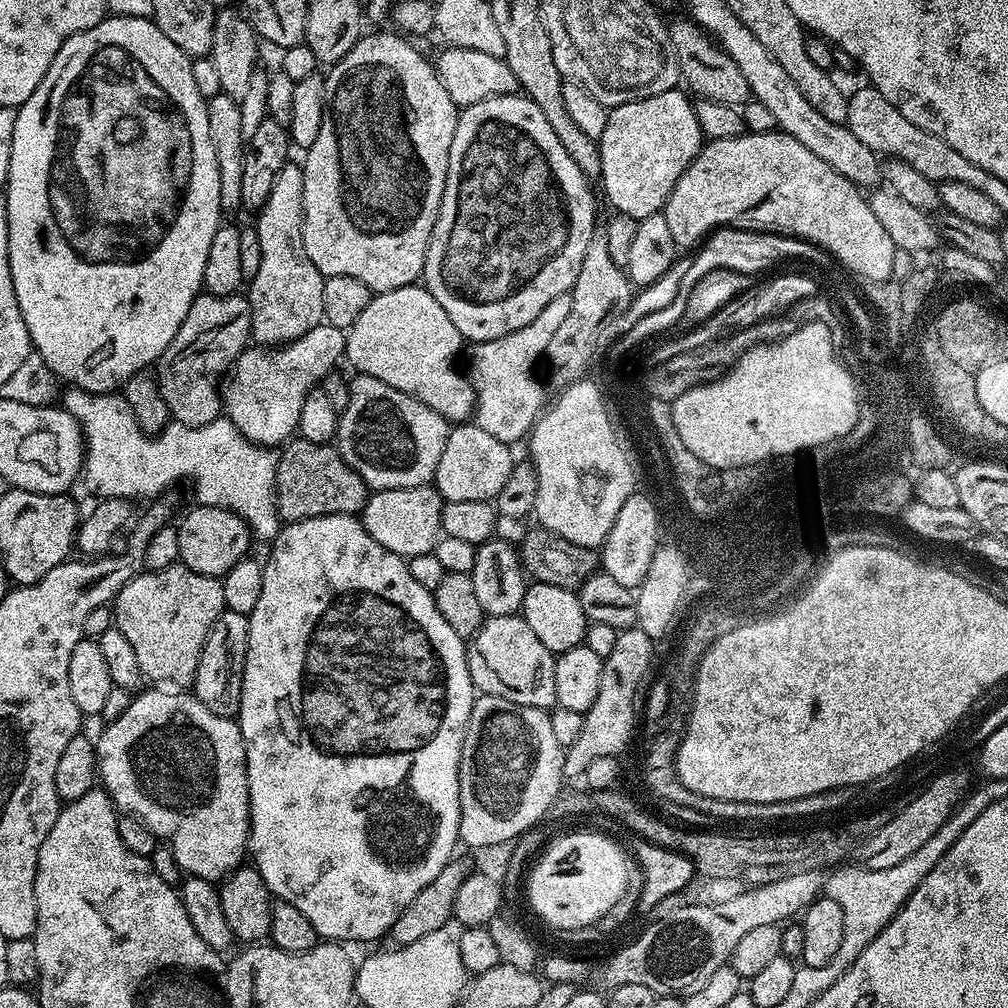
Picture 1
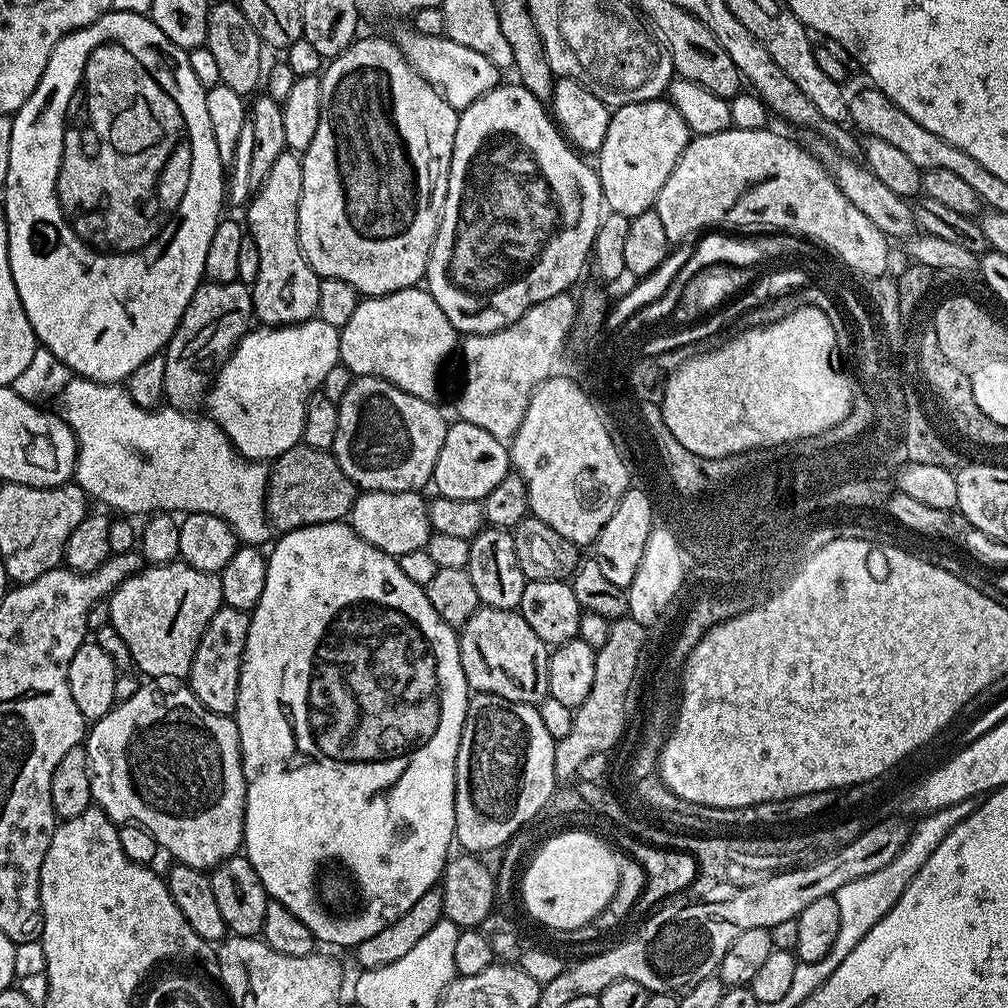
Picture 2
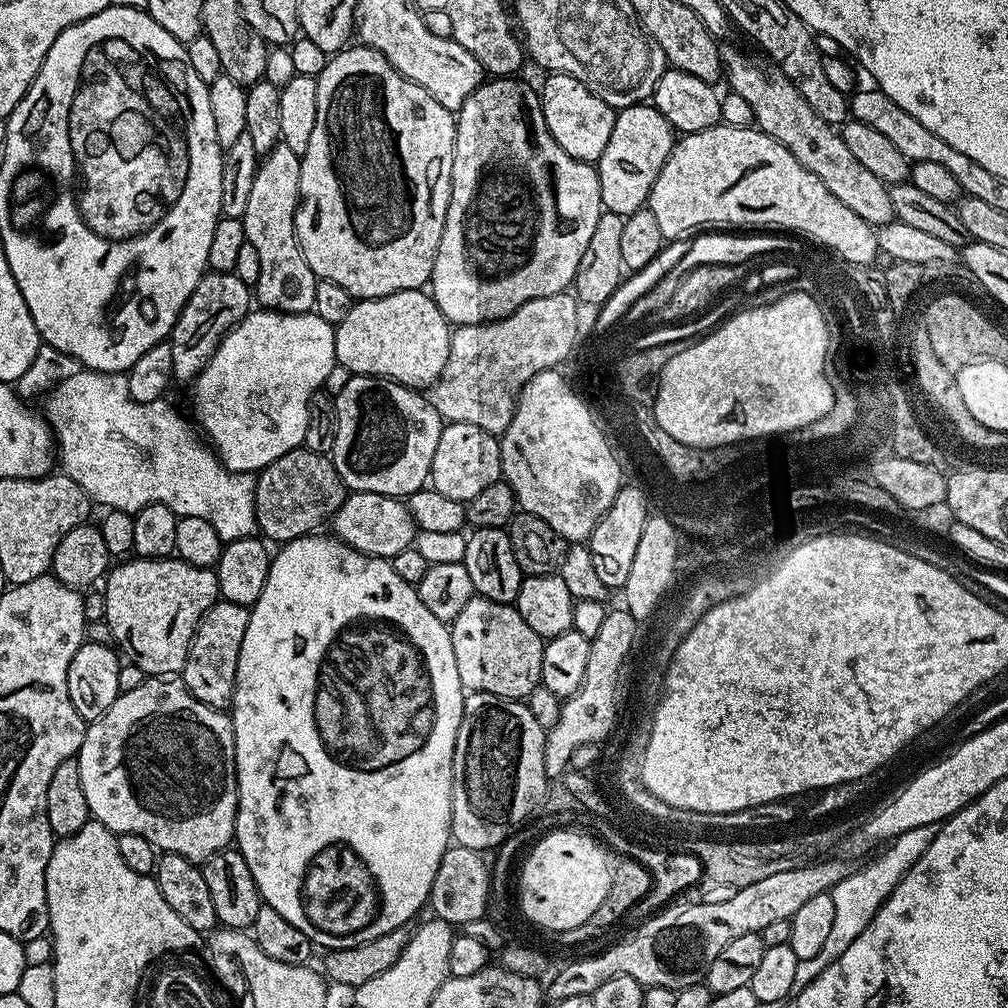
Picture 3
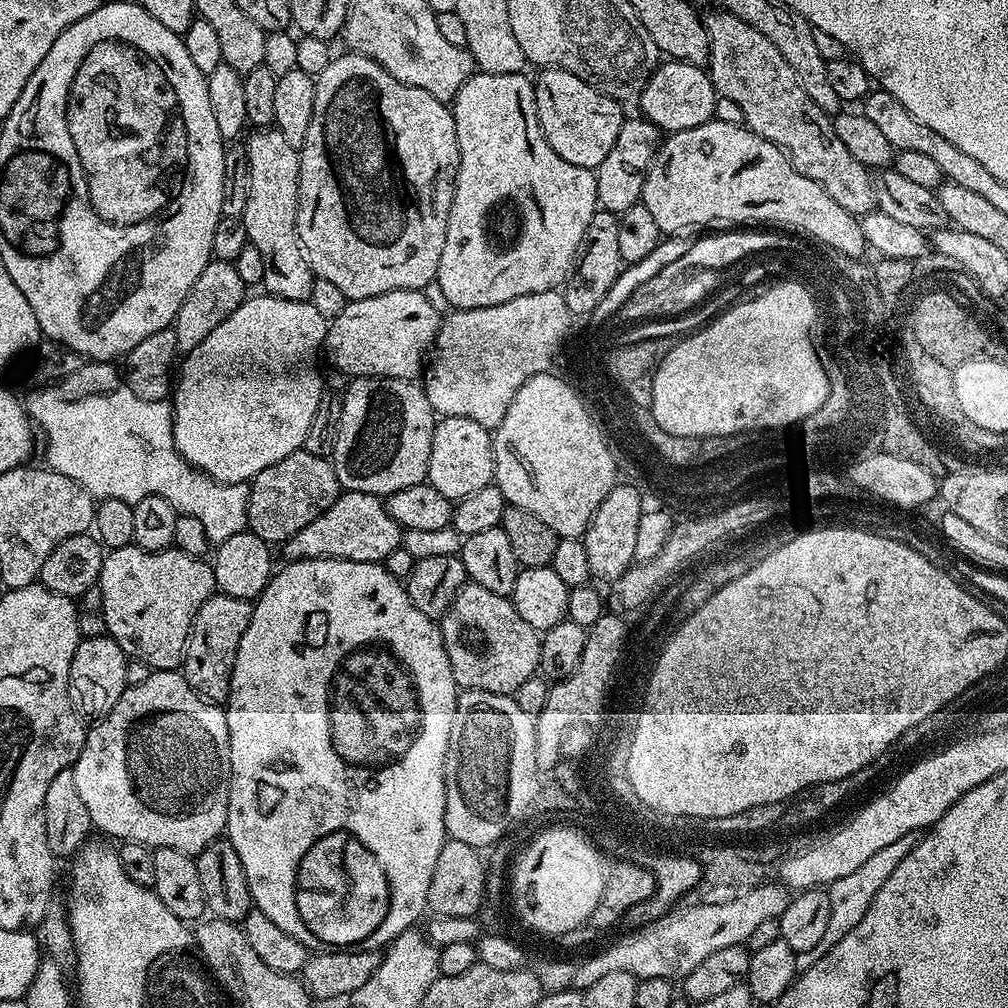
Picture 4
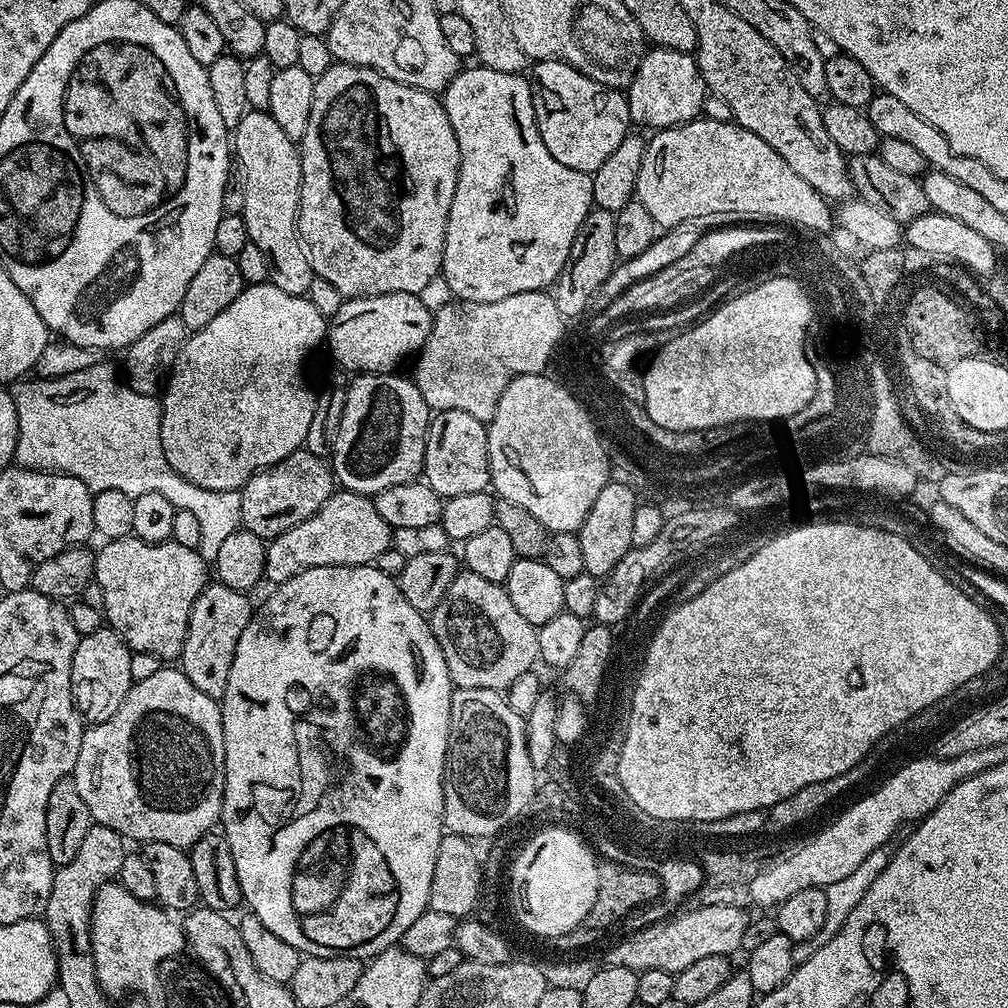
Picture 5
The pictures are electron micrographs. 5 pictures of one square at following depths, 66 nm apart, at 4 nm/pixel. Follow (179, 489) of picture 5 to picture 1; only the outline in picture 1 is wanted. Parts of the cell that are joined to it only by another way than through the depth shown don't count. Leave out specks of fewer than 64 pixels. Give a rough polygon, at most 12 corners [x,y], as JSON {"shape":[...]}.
{"shape":[[69,387],[62,407],[105,500],[192,480],[271,542],[277,453],[232,420],[149,434],[123,395]]}

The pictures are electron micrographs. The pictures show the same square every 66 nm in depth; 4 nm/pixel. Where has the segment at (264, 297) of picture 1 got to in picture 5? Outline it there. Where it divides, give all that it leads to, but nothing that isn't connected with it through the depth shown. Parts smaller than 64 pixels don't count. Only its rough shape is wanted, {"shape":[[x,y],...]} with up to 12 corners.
{"shape":[[268,111],[234,130],[248,243],[268,279],[307,296],[297,141]]}

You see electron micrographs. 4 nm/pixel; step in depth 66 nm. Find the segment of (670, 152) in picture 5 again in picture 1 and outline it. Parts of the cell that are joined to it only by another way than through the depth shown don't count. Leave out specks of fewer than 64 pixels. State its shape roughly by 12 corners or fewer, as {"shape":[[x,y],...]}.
{"shape":[[779,130],[708,140],[662,211],[680,250],[731,226],[849,273],[898,257],[865,193]]}

